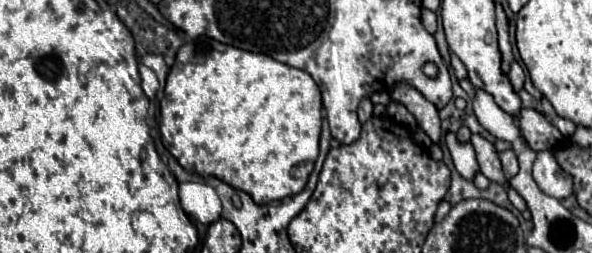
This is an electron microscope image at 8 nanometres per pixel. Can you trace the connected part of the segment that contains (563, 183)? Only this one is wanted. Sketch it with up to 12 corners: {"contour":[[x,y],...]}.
{"contour":[[538,152],[534,180],[558,200],[574,192],[574,180],[552,152]]}

